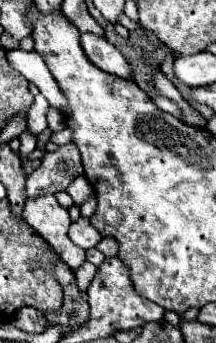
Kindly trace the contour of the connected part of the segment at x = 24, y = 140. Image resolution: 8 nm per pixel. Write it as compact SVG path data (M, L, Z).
M25 129L25 131L19 135L19 139L21 139L19 156L21 157L22 165L25 165L25 161L27 161L27 157L29 157L29 153L37 147L37 137L35 137L29 129Z

